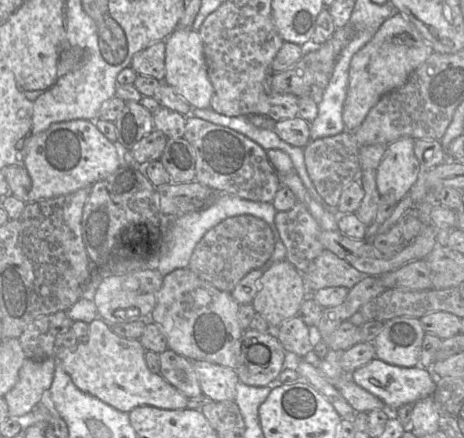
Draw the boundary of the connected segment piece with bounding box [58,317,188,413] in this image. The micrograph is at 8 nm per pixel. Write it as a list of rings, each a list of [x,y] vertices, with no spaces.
[[[97,317],[89,323],[88,340],[81,342],[58,360],[76,387],[113,408],[129,413],[139,406],[160,409],[184,409],[188,398],[166,381],[152,373],[145,360],[146,349],[138,339],[116,335],[110,325]]]

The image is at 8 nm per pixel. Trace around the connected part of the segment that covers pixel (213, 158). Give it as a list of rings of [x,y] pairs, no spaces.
[[[185,116],[186,126],[184,138],[191,144],[195,152],[196,179],[215,192],[230,193],[243,199],[272,202],[281,186],[280,175],[268,158],[267,151],[245,135],[195,116]]]

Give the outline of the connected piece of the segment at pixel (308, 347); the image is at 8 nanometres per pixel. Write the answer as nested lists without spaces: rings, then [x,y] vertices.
[[[298,316],[284,321],[276,328],[275,334],[289,355],[303,358],[314,350],[310,342],[309,327]]]

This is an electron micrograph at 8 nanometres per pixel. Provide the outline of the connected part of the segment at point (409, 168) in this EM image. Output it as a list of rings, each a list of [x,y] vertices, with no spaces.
[[[403,137],[387,145],[377,168],[376,185],[381,196],[393,194],[400,201],[417,181],[423,169],[415,156],[414,142]]]

